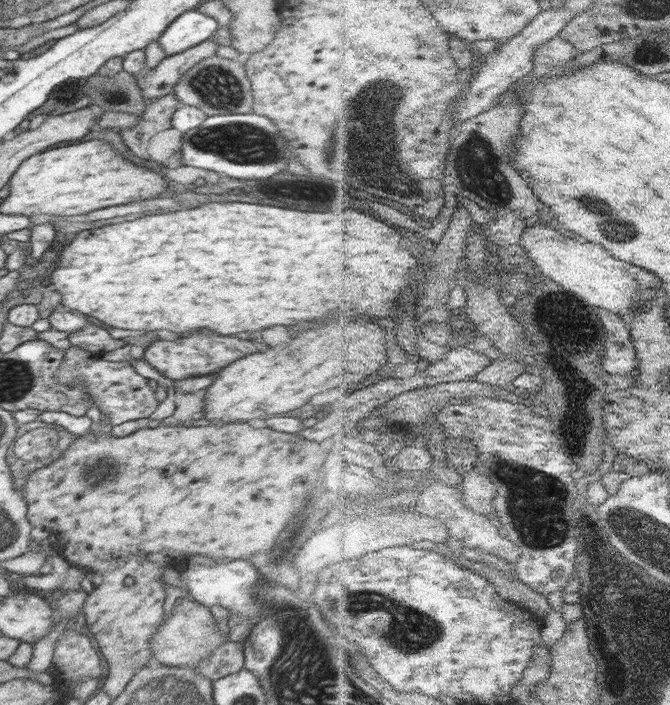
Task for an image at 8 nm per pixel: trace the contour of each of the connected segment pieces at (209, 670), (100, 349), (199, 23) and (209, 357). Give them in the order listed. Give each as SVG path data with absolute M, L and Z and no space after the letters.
M226 640L213 653L201 660L195 667L199 677L209 678L211 681L224 678L244 668L243 642Z
M95 324L69 333L68 338L72 345L82 347L82 349L97 355L126 345L126 341L112 338L106 329Z
M196 8L190 9L164 30L157 43L167 56L172 56L209 40L219 28L216 19L198 12Z
M200 330L198 334L192 334L188 338L180 338L174 342L156 340L140 356L162 376L176 381L217 373L238 358L254 352L256 352L256 346L250 340L240 340L236 336L218 336L218 334L208 334L208 330Z

